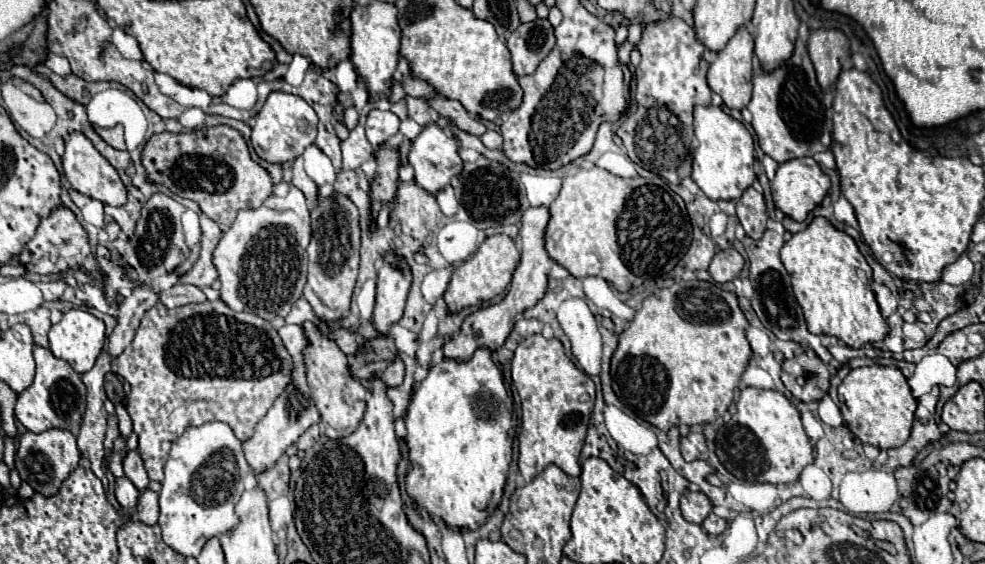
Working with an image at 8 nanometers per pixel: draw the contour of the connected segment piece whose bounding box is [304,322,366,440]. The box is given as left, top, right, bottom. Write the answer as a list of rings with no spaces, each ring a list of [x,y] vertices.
[[[312,322],[304,324],[306,336],[310,340],[308,348],[304,350],[304,358],[306,358],[306,374],[308,374],[308,384],[312,388],[312,400],[320,412],[320,420],[324,424],[324,434],[332,440],[350,436],[366,410],[366,388],[360,384],[360,380],[356,380],[350,374],[350,366],[348,366],[348,358],[346,354],[332,342],[328,340],[322,332],[318,332],[318,328]]]

